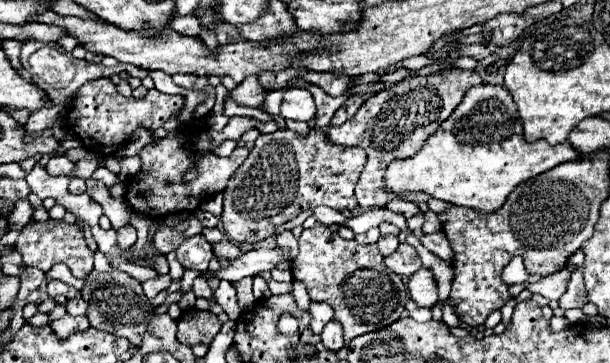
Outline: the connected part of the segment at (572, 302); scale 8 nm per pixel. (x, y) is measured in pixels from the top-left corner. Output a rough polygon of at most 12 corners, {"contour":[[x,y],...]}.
{"contour":[[582,266],[572,272],[562,310],[582,308],[588,302]]}

